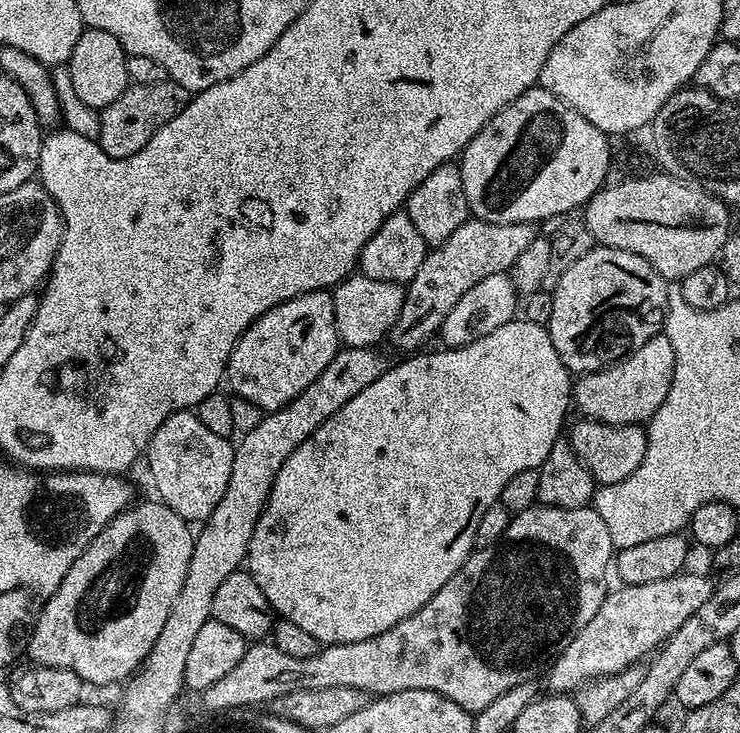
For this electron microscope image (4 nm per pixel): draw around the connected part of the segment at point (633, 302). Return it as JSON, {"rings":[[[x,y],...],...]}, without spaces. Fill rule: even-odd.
{"rings":[[[593,246],[589,252],[582,254],[582,258],[578,258],[578,262],[574,262],[574,266],[570,266],[570,270],[566,270],[566,274],[562,274],[558,286],[551,289],[554,311],[550,313],[550,322],[546,326],[550,338],[554,342],[554,350],[558,350],[558,358],[562,358],[562,362],[568,367],[569,373],[583,374],[602,370],[608,367],[609,364],[615,364],[617,360],[627,356],[629,352],[642,347],[648,339],[657,335],[664,327],[664,313],[668,311],[669,287],[669,281],[663,280],[658,274],[658,270],[654,270],[654,266],[650,266],[650,262],[638,258],[638,254],[599,246]]]}

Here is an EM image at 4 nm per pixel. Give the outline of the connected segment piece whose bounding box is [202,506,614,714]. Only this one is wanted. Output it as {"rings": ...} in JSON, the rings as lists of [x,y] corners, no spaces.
{"rings":[[[533,506],[515,513],[498,542],[476,548],[454,578],[410,618],[398,626],[382,630],[374,638],[349,644],[329,644],[313,656],[282,654],[274,642],[252,642],[245,647],[242,662],[218,678],[202,694],[209,713],[227,712],[229,708],[255,709],[268,706],[274,698],[294,690],[326,690],[326,686],[350,686],[373,697],[389,696],[402,690],[434,690],[473,714],[481,712],[494,698],[527,680],[536,680],[560,655],[562,649],[598,614],[598,606],[607,598],[610,565],[614,549],[610,530],[595,507],[550,508]]]}

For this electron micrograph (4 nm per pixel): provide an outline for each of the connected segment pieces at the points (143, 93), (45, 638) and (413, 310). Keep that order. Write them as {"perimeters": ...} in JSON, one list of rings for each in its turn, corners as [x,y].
{"perimeters":[[[[167,79],[162,82],[154,82],[154,86],[142,86],[141,84],[129,83],[128,88],[110,106],[106,106],[100,113],[100,136],[98,143],[110,158],[130,158],[138,154],[174,118],[188,105],[190,93],[180,84]]],[[[136,502],[120,512],[96,535],[94,542],[90,542],[90,546],[86,546],[86,550],[82,550],[82,554],[78,554],[78,558],[74,562],[74,566],[70,566],[66,578],[62,578],[58,590],[46,602],[46,606],[41,610],[40,616],[26,641],[27,659],[33,664],[58,666],[62,670],[74,670],[74,674],[78,674],[78,678],[82,678],[85,685],[88,686],[92,686],[92,684],[116,684],[119,680],[121,682],[127,681],[150,654],[150,650],[158,638],[158,633],[162,631],[162,626],[170,614],[170,606],[174,606],[174,598],[178,598],[178,590],[182,590],[182,582],[186,582],[186,570],[190,566],[190,554],[194,539],[193,529],[188,528],[191,528],[189,521],[184,520],[178,514],[174,514],[174,510],[170,510],[166,505],[159,502],[153,502],[153,504]]],[[[473,219],[458,226],[450,238],[428,251],[422,266],[418,266],[418,274],[414,274],[414,278],[408,281],[400,316],[390,333],[393,346],[401,348],[404,354],[423,349],[427,345],[424,343],[439,333],[442,322],[446,322],[446,314],[454,310],[458,298],[462,298],[462,294],[466,294],[466,290],[472,289],[476,283],[482,282],[482,278],[512,269],[515,260],[522,255],[522,250],[534,242],[536,235],[536,224],[522,222],[499,224]]]]}

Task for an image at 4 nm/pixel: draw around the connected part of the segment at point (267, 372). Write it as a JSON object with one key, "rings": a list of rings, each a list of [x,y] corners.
{"rings":[[[331,291],[307,292],[266,310],[241,334],[228,359],[226,384],[265,414],[276,412],[330,366],[340,347]]]}

